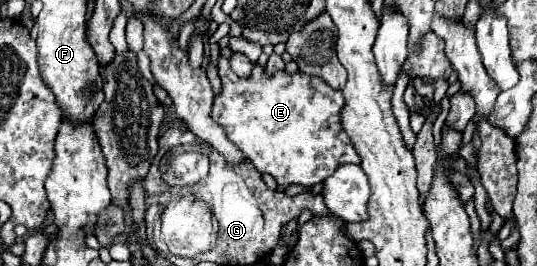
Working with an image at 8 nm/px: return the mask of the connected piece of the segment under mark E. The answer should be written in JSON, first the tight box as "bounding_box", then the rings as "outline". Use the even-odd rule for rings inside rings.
{"bounding_box":[213,58,361,190],"outline":[[[219,58],[219,76],[223,86],[213,102],[213,120],[225,128],[229,140],[239,146],[259,174],[271,174],[281,190],[291,184],[311,188],[325,182],[343,164],[361,164],[353,142],[339,126],[345,98],[341,98],[339,90],[321,82],[321,78],[301,72],[287,74],[285,70],[269,76],[259,62],[253,62],[251,76],[245,78],[255,80],[253,86],[237,78],[225,58]]]}

